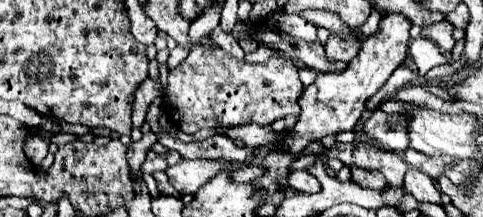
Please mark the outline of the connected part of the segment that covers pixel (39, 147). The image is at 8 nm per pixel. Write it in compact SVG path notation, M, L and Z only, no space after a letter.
M30 135L24 145L24 151L26 151L26 157L32 161L32 165L40 165L42 159L48 155L48 143L36 135Z

